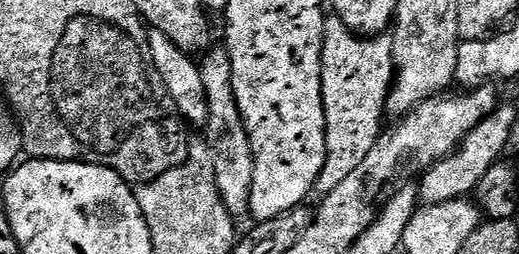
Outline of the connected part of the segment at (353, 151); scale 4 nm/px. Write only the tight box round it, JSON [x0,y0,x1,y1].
[317,18,397,195]

